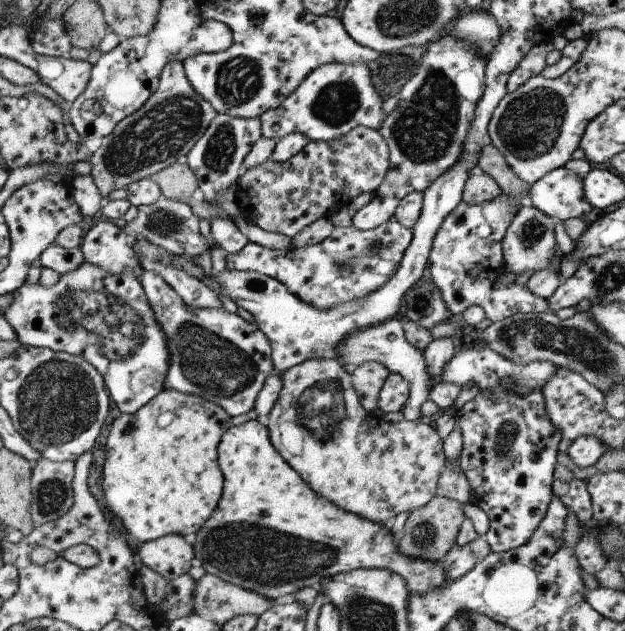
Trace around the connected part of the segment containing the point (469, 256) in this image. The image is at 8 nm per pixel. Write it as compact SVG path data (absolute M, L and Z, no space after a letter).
M502 194L492 201L483 204L470 205L462 202L442 223L433 243L430 256L428 272L431 274L434 283L443 293L443 298L448 304L452 314L462 313L472 306L481 305L487 313L487 317L493 322L505 320L514 314L520 313L546 313L550 311L549 301L543 297L538 297L527 285L512 285L508 288L497 288L495 281L506 271L504 246L502 240L509 232L510 225L513 224L517 213L522 207L528 204L522 198L511 198Z

